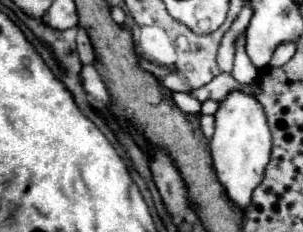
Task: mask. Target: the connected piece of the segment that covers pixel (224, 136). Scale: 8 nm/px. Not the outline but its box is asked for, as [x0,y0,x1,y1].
[210,92,272,210]

